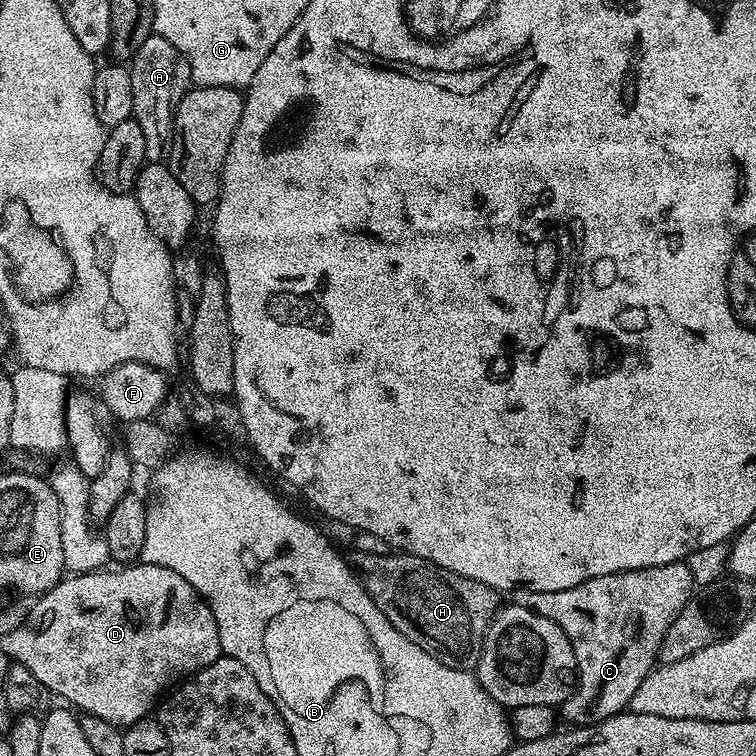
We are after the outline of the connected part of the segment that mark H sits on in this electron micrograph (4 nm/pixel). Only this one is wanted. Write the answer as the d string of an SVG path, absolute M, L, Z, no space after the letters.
M352 552L346 556L354 578L370 594L374 606L414 646L422 646L438 662L451 668L475 669L484 635L502 607L501 593L407 552L385 553L379 556L376 552Z

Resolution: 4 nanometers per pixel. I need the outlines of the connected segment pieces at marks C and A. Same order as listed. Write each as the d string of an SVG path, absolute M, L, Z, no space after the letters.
M670 562L666 566L602 574L578 586L570 586L570 590L527 593L527 607L542 618L550 618L550 622L557 624L574 650L578 673L576 691L562 705L563 719L565 716L569 725L591 726L611 716L617 716L631 705L634 690L638 690L638 686L642 686L644 679L657 667L662 638L666 638L666 630L670 630L670 622L678 618L682 606L693 599L692 590L694 583L687 565L684 562Z
M153 34L133 54L130 71L134 86L132 114L146 137L146 161L150 164L167 161L171 157L172 140L176 136L176 107L189 88L193 87L190 62L186 62L182 50L178 50L174 42L166 42L166 38Z

